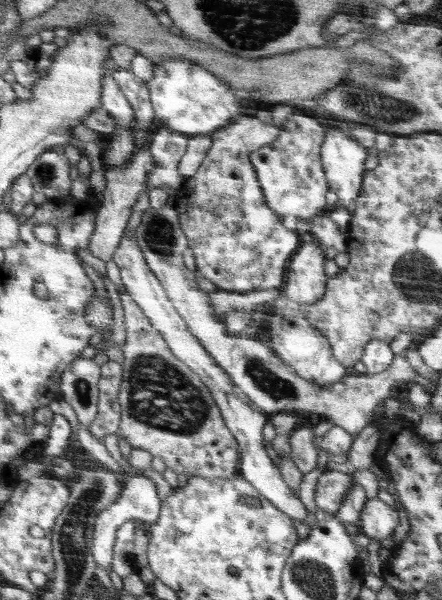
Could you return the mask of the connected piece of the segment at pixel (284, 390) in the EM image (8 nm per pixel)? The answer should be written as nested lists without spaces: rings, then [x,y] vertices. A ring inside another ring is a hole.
[[[174,205],[147,208],[141,216],[141,224],[137,226],[136,236],[147,266],[159,280],[175,310],[182,315],[188,330],[210,351],[215,362],[230,375],[236,388],[265,413],[272,415],[278,412],[313,412],[321,418],[333,419],[337,427],[355,437],[369,425],[379,401],[387,400],[395,388],[407,382],[414,382],[418,377],[417,371],[411,367],[405,354],[399,353],[389,362],[387,370],[380,373],[354,372],[347,375],[345,382],[335,382],[334,385],[307,382],[261,340],[246,337],[244,333],[238,336],[229,335],[224,319],[217,316],[211,302],[207,300],[207,294],[199,292],[193,272],[185,266],[183,252],[187,250],[188,240],[178,222],[178,213]]]

